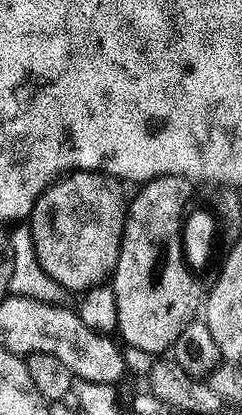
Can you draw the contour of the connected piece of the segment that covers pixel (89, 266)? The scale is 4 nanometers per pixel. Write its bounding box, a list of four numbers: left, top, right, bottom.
[31,170,127,292]

